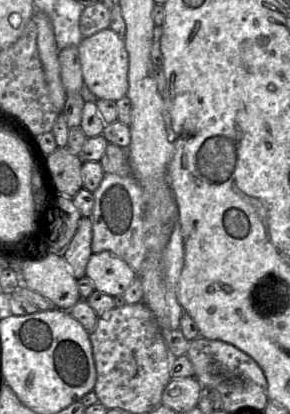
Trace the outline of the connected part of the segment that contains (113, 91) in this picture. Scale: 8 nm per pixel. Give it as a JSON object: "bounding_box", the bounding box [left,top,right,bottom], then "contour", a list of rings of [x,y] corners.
{"bounding_box":[78,27,129,101],"contour":[[[109,27],[83,38],[78,49],[84,84],[97,99],[118,101],[126,96],[129,59],[123,37]]]}

